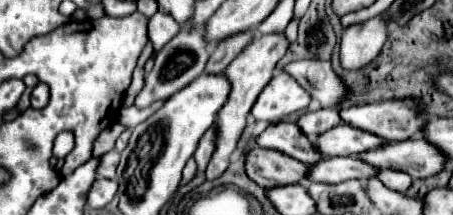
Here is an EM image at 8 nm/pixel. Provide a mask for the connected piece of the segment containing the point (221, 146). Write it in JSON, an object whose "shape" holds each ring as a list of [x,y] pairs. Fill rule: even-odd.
{"shape":[[[275,32],[275,34],[261,34],[261,36],[253,38],[253,42],[227,66],[225,74],[231,80],[233,88],[231,88],[231,94],[229,94],[225,106],[217,114],[217,122],[215,122],[217,124],[217,150],[213,152],[211,162],[209,162],[207,170],[205,170],[205,176],[209,180],[213,180],[219,174],[223,174],[225,168],[229,166],[229,154],[237,146],[237,140],[239,140],[239,136],[241,136],[241,132],[245,128],[245,118],[247,118],[255,98],[259,96],[259,92],[271,80],[277,62],[285,56],[287,50],[289,50],[289,40],[285,38],[285,34],[279,34],[279,32]]]}

